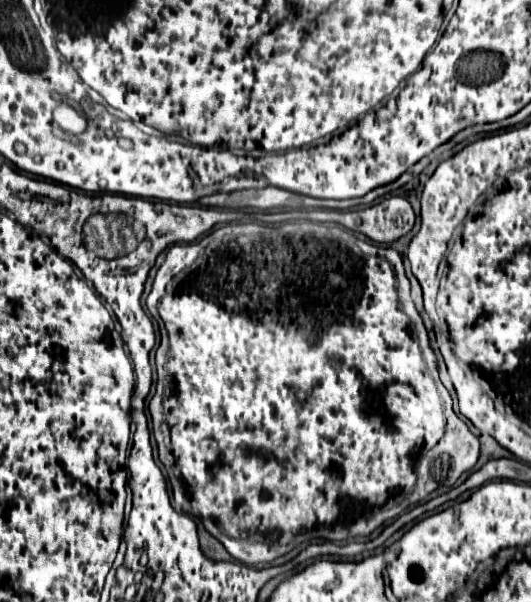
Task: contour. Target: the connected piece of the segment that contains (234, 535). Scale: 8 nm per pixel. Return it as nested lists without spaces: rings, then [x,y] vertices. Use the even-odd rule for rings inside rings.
[[[280,207],[266,211],[262,209],[246,211],[245,213],[256,213],[258,219],[217,225],[210,231],[212,233],[207,233],[196,243],[172,245],[167,250],[165,260],[156,273],[152,290],[146,299],[147,309],[158,323],[160,331],[160,345],[155,355],[157,388],[156,395],[150,401],[150,413],[154,423],[154,437],[160,451],[160,461],[166,459],[162,461],[162,465],[168,471],[174,501],[182,507],[184,513],[198,517],[202,525],[208,529],[208,533],[212,533],[234,559],[246,565],[272,563],[276,557],[282,557],[300,545],[308,545],[312,539],[336,541],[338,535],[340,539],[348,535],[370,535],[384,521],[394,519],[390,517],[392,511],[384,509],[384,505],[392,497],[398,495],[408,497],[408,493],[412,493],[412,497],[408,497],[404,505],[414,507],[438,487],[450,489],[462,473],[470,471],[476,465],[480,455],[478,439],[470,433],[466,423],[458,419],[453,410],[452,398],[439,378],[437,359],[430,346],[423,320],[411,298],[410,282],[405,273],[401,254],[391,247],[380,247],[378,251],[380,257],[364,255],[356,245],[356,237],[348,235],[344,230],[350,230],[338,223],[322,223],[308,219],[292,219],[282,223],[262,221],[262,213],[312,211],[312,209],[322,207],[306,207],[306,209]]]

